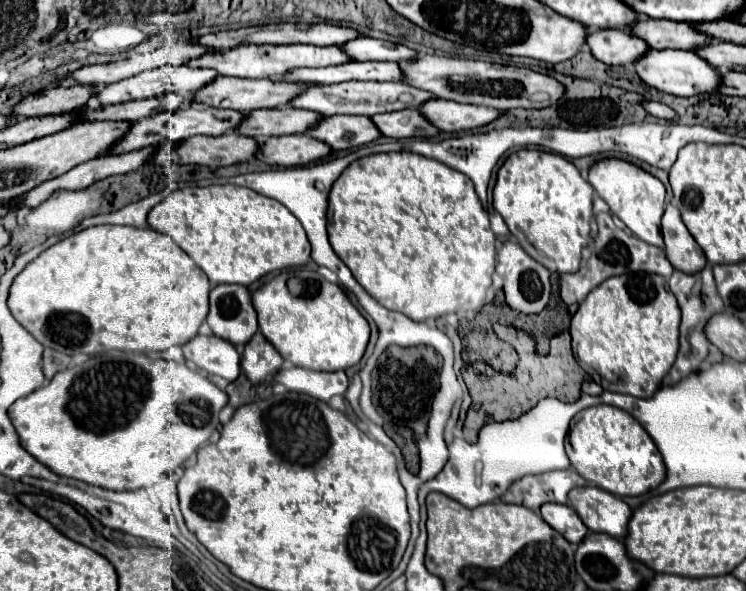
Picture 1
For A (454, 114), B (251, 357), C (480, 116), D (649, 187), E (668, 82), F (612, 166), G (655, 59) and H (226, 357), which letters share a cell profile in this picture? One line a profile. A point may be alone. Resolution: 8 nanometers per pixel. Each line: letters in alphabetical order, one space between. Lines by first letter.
A C
B
D F
E G
H

